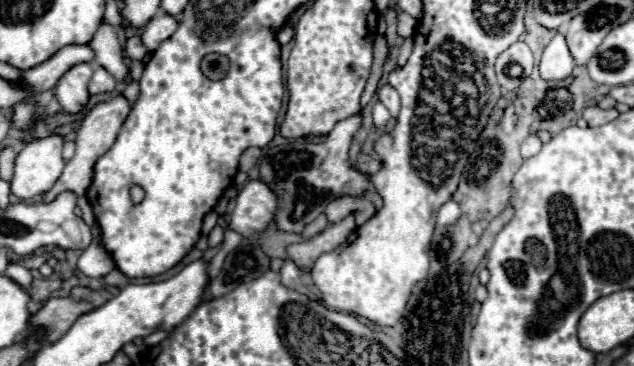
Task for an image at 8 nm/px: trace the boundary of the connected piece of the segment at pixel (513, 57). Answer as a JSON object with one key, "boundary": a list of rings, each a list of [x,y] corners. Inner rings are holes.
{"boundary":[[[515,42],[511,48],[507,48],[499,58],[497,58],[497,64],[495,64],[495,72],[497,72],[497,80],[503,88],[517,88],[521,84],[523,78],[527,78],[535,68],[535,60],[533,60],[533,54],[529,50],[529,46],[525,42]],[[511,64],[519,64],[523,68],[523,76],[521,78],[511,78],[507,74],[509,66]]]}

